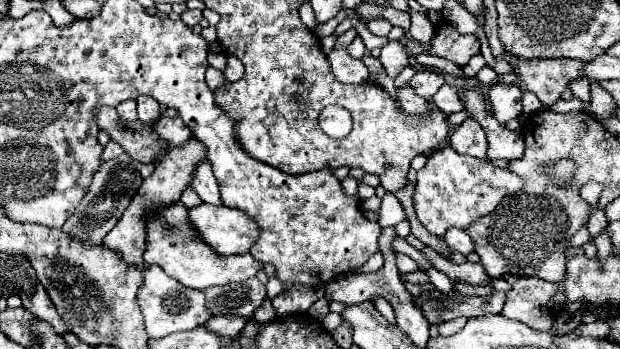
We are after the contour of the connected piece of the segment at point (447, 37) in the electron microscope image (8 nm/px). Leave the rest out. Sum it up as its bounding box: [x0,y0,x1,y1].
[427,21,479,67]

